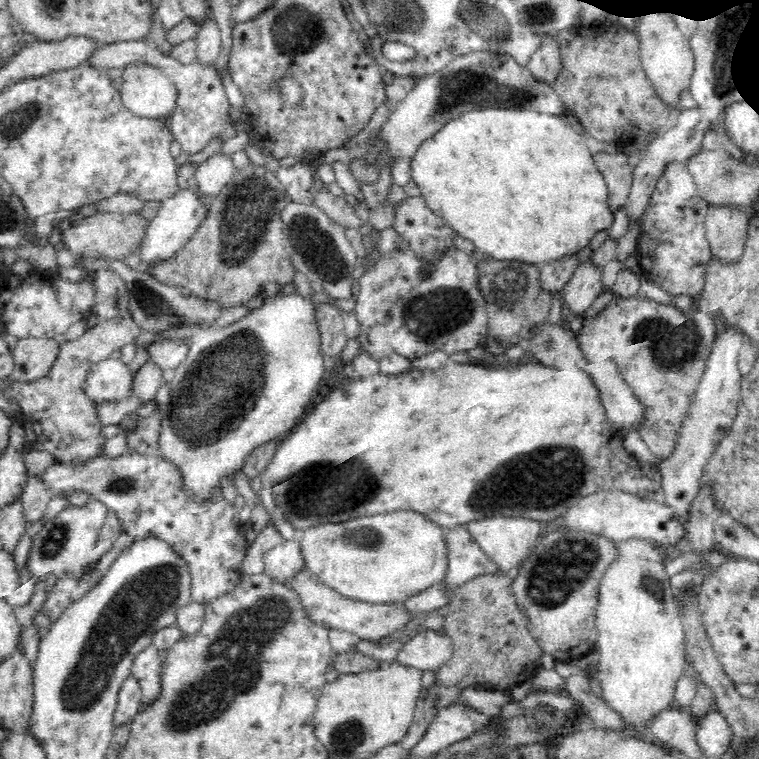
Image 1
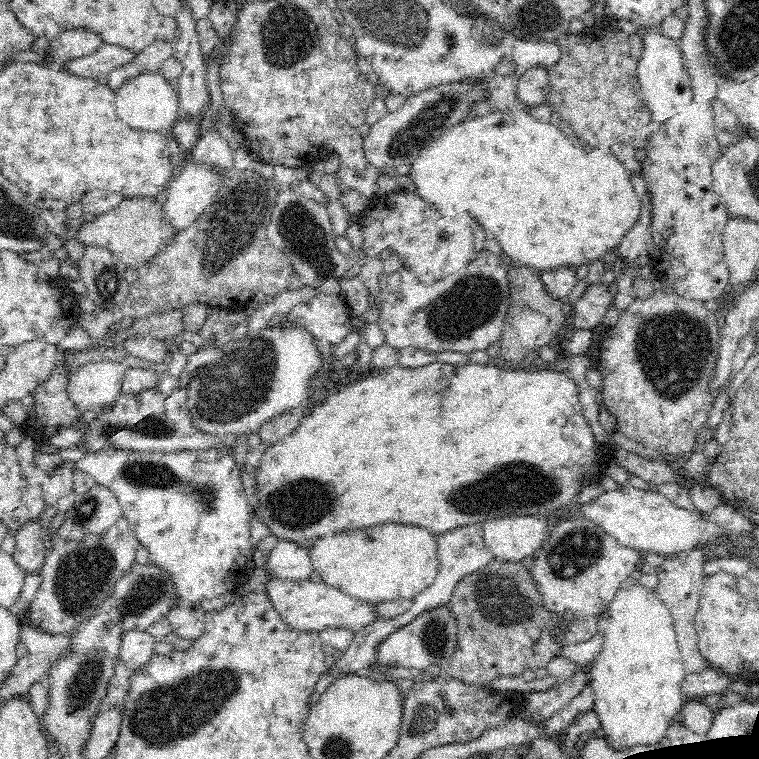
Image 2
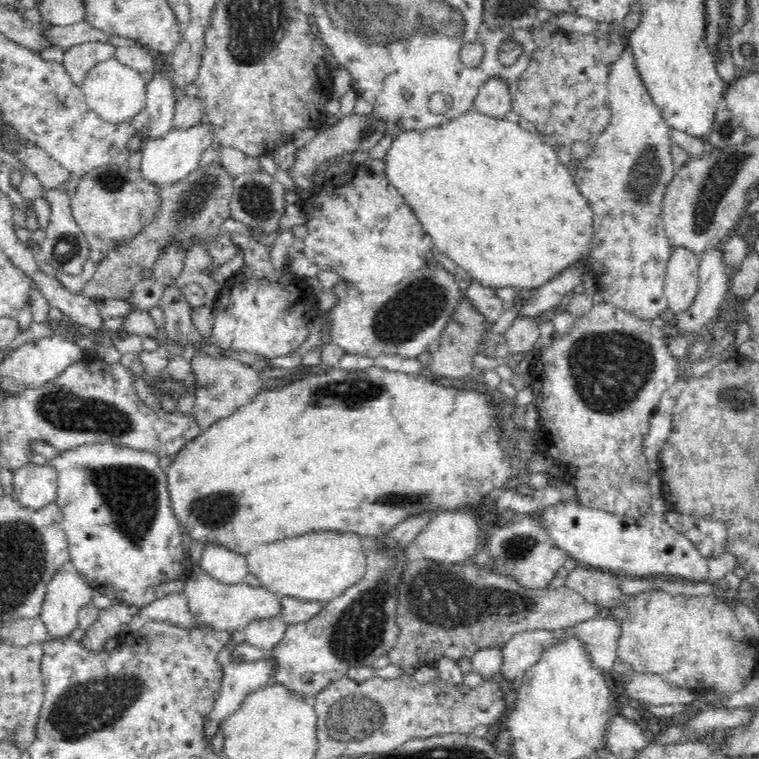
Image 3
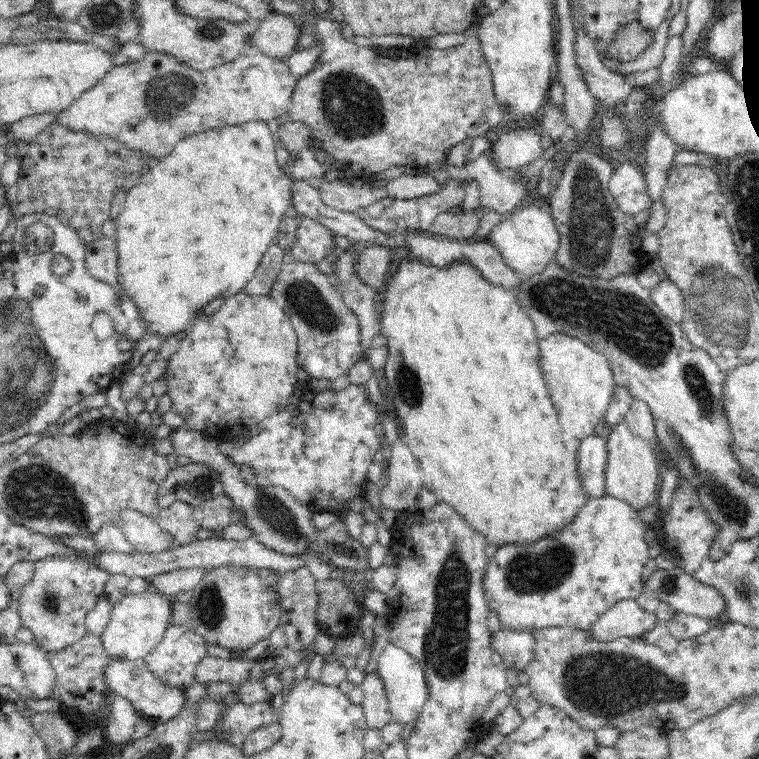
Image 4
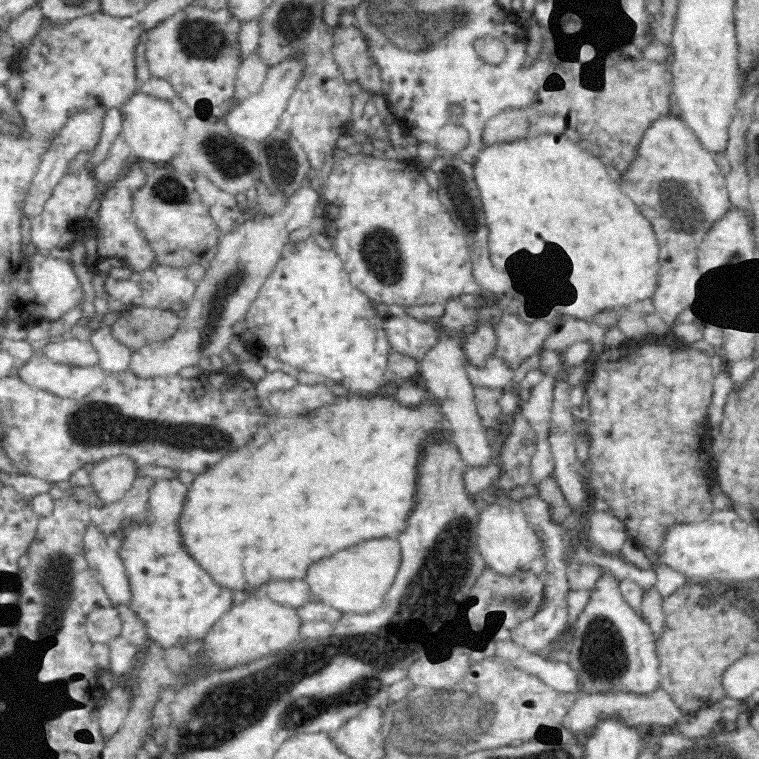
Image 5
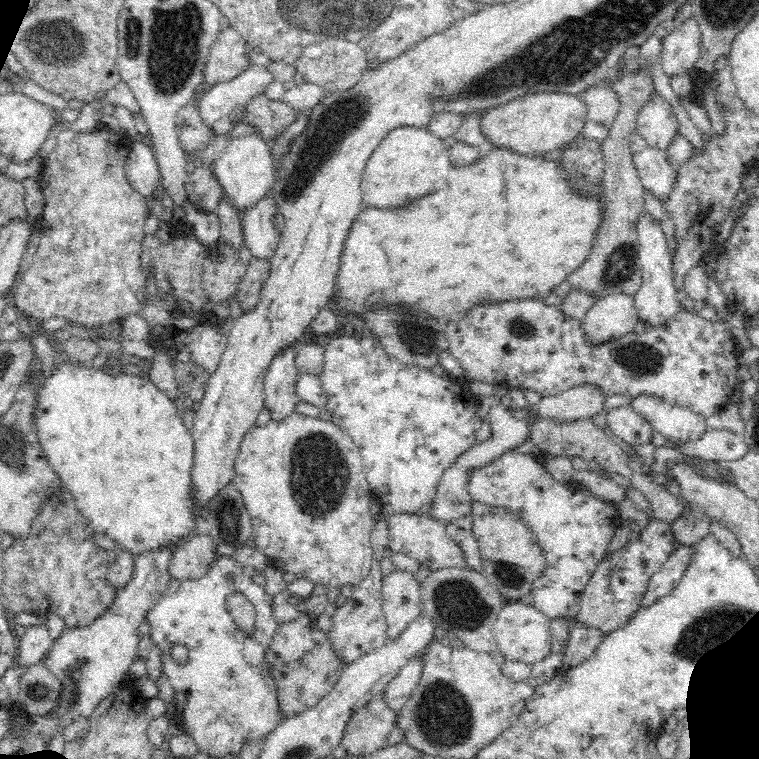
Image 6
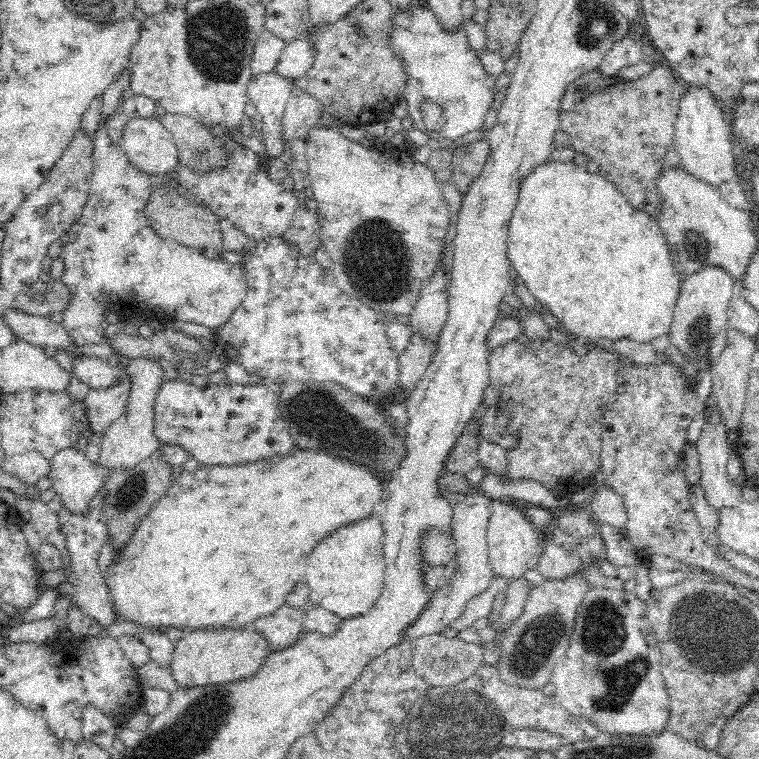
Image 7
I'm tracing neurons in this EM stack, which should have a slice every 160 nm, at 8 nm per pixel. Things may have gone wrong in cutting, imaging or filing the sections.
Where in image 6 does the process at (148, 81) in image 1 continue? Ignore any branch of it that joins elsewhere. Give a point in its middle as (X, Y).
(522, 632)

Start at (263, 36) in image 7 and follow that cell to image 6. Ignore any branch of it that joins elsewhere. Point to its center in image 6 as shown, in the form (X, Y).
(397, 693)

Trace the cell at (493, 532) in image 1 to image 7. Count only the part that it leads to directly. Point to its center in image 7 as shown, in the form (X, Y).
(512, 541)

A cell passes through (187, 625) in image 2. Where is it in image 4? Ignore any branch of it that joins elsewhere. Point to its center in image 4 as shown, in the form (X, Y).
(684, 593)

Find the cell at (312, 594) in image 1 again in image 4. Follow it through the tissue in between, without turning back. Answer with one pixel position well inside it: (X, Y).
(630, 474)

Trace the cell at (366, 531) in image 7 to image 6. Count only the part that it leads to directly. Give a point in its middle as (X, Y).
(410, 161)

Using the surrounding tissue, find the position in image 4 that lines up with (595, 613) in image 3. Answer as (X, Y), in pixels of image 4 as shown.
(588, 87)

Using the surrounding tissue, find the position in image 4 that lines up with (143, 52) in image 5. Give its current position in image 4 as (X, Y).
(72, 642)

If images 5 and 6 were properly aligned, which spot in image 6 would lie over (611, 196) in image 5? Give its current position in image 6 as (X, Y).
(80, 490)

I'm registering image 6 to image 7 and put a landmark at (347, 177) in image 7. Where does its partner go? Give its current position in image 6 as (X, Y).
(336, 557)

